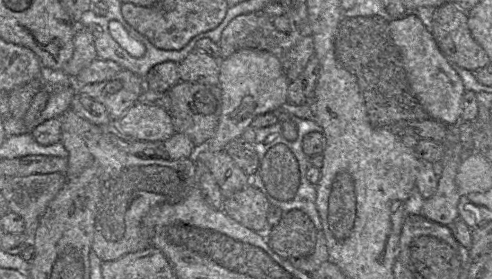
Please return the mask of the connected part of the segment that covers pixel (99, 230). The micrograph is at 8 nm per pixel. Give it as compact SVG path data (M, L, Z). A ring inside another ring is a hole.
M71 109L60 119L60 142L68 153L66 179L77 177L89 166L99 167L99 200L91 250L102 262L107 262L147 249L151 243L142 226L143 217L153 206L176 204L187 196L195 185L194 157L177 160L139 157L113 145L104 136L101 126L81 118Z

